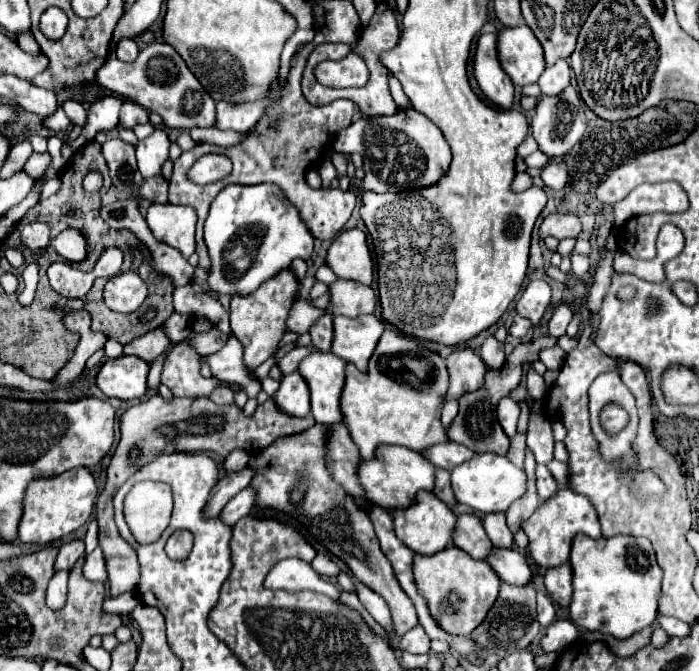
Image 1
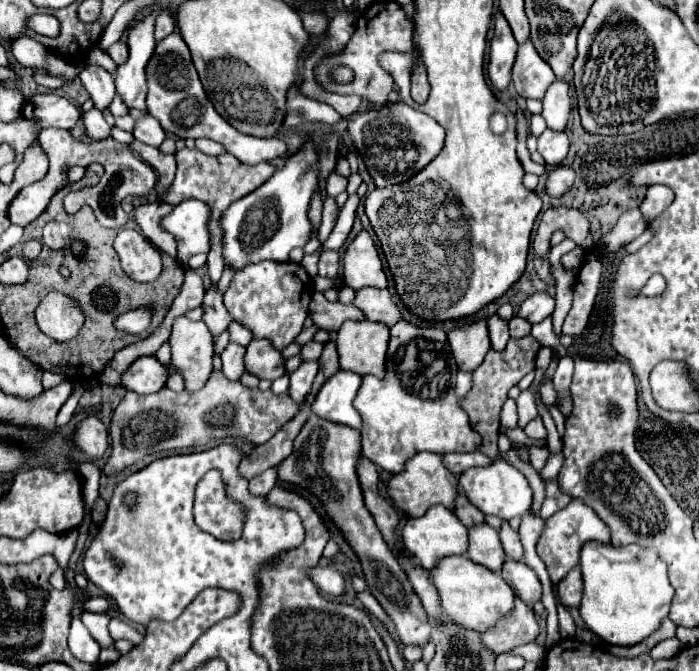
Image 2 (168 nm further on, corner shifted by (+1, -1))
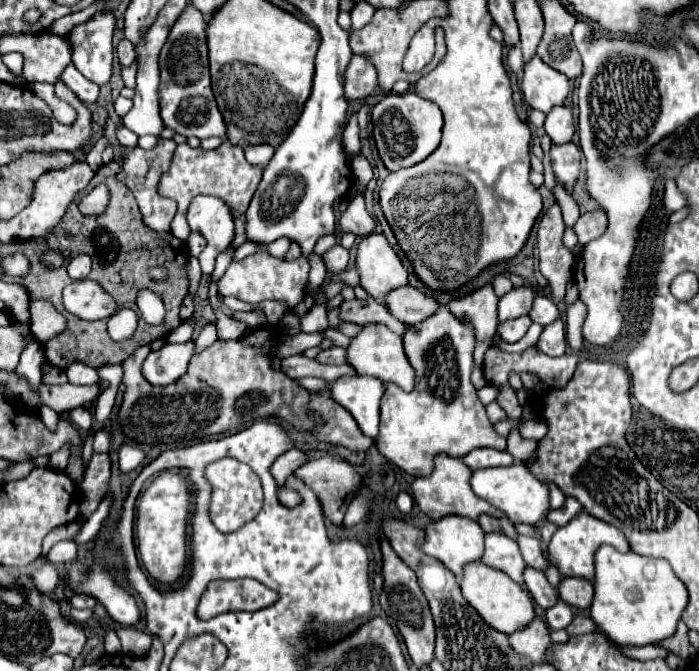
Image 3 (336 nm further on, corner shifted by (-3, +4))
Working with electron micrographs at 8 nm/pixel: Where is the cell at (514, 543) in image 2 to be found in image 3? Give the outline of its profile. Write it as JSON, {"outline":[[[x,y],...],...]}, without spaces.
{"outline":[[[520,535],[520,537],[518,537],[518,545],[520,545],[520,551],[522,551],[524,561],[526,561],[530,567],[534,567],[534,569],[538,569],[538,571],[546,571],[546,569],[548,569],[548,561],[546,561],[544,555],[542,555],[542,547],[540,547],[540,541],[538,541],[538,539]]]}

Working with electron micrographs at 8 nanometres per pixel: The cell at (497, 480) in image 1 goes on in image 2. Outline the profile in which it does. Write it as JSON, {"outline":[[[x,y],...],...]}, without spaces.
{"outline":[[[494,460],[488,466],[470,468],[470,470],[460,474],[458,482],[460,482],[462,494],[466,494],[466,498],[480,512],[494,514],[494,516],[498,516],[502,520],[510,520],[514,516],[522,516],[532,506],[532,488],[530,488],[526,476],[516,466],[512,466],[506,460]]]}

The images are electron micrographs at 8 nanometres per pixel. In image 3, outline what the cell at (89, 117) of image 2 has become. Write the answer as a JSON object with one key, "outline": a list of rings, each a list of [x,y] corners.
{"outline":[[[118,127],[116,129],[116,137],[124,147],[136,147],[138,145],[138,135],[134,135],[130,129],[126,127]]]}

